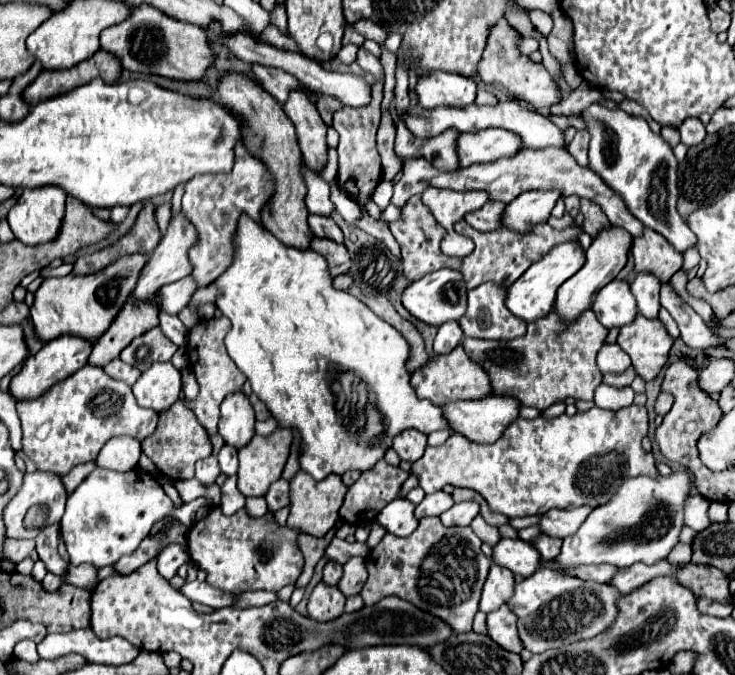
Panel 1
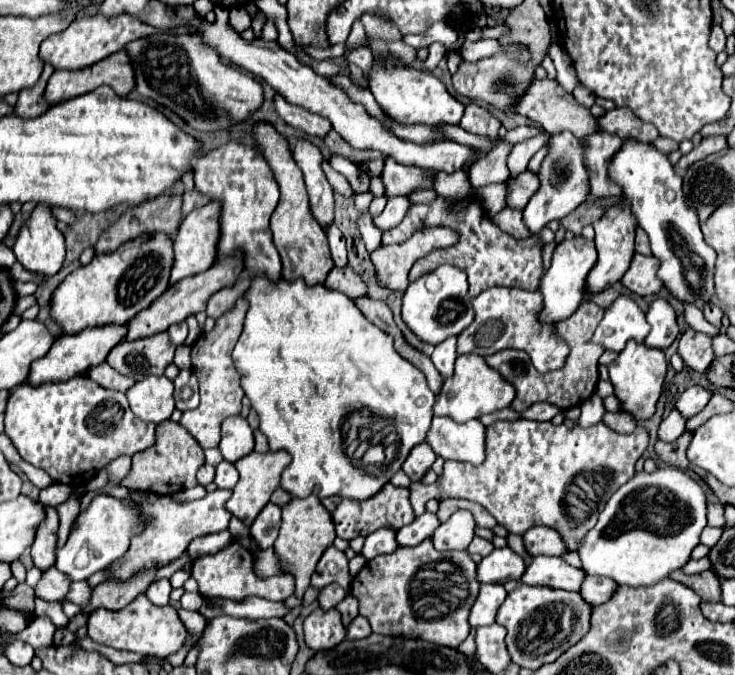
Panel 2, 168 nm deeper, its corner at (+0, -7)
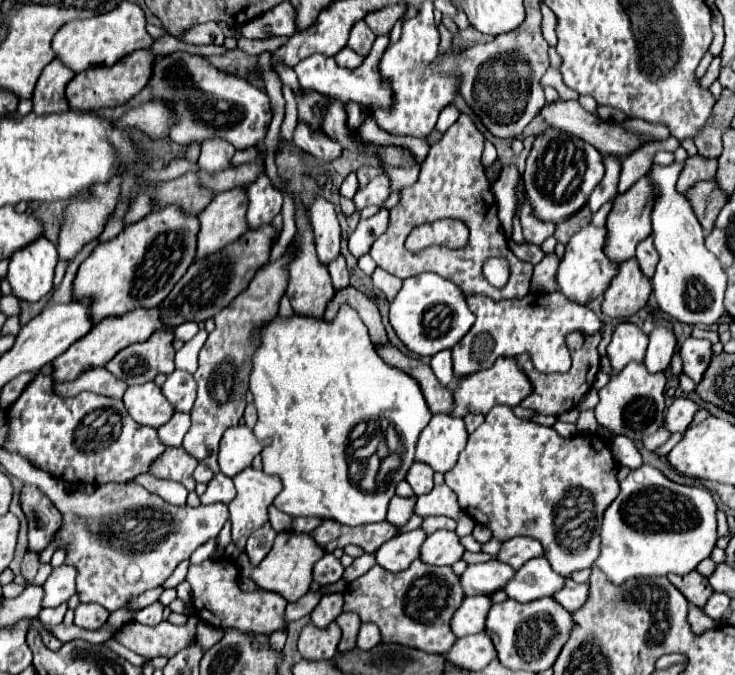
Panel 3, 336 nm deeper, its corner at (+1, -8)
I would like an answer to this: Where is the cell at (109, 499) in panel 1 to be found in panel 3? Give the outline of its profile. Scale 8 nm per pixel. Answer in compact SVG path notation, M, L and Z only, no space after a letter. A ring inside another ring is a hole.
M65 565L53 569L49 579L43 583L45 595L43 595L41 607L57 607L65 603L73 595L75 573L77 571L73 571L73 567L65 567Z

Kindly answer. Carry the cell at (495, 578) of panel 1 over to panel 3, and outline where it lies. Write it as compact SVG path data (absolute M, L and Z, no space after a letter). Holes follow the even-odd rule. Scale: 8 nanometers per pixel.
M485 595L465 599L449 623L451 633L455 637L481 633L485 629L485 615L489 613L489 607L491 607L491 599Z

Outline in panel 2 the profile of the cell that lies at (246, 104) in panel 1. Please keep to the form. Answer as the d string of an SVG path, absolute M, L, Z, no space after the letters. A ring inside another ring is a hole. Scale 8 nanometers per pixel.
M270 122L254 124L252 126L252 138L256 140L256 146L260 148L262 156L266 158L266 162L272 168L276 182L280 186L280 204L276 206L276 210L272 214L270 228L272 228L272 234L274 234L274 244L276 244L278 254L282 258L282 276L286 280L302 276L306 280L306 284L324 282L324 278L330 272L330 266L334 266L334 262L330 258L326 234L310 212L302 170L298 168L296 160L292 158L290 144L282 134L278 134L278 130Z

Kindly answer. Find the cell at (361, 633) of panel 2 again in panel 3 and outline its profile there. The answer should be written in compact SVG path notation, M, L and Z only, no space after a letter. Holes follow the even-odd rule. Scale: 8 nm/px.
M363 623L361 629L359 629L357 647L363 649L363 651L369 651L369 649L373 649L379 641L381 641L381 637L379 637L377 625L373 625L373 623Z

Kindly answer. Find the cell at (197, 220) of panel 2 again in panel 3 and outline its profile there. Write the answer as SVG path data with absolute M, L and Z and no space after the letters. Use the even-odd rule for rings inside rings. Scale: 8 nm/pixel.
M243 187L217 193L215 199L199 213L201 231L197 237L197 257L215 253L249 231L245 211L247 193Z

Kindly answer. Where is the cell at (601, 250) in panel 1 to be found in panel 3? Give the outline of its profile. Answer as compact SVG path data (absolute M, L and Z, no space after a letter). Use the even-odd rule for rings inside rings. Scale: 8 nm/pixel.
M641 177L625 195L617 195L613 209L607 217L607 247L605 253L611 261L621 263L625 259L635 257L635 247L639 241L651 235L651 209L655 199L659 197L659 189L649 181L649 177Z

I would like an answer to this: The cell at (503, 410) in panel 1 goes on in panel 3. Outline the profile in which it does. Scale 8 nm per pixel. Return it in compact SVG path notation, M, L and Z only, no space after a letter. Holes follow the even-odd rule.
M437 413L421 433L415 461L427 463L433 471L447 473L455 465L459 453L465 449L465 443L467 431L463 419Z

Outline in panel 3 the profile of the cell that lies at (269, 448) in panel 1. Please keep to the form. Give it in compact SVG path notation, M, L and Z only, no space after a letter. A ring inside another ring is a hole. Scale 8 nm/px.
M253 467L243 469L233 477L233 481L237 497L229 503L229 521L233 525L231 537L243 551L247 537L269 521L267 507L279 495L281 481L273 475L265 475L263 471L255 471Z

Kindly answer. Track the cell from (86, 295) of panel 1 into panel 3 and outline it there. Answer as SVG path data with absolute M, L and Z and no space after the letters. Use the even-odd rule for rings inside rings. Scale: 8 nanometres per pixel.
M177 205L149 213L145 219L127 225L117 237L99 243L93 249L77 271L73 283L75 299L93 299L89 309L93 323L109 315L123 315L133 309L159 307L195 261L197 233L199 219L185 213Z

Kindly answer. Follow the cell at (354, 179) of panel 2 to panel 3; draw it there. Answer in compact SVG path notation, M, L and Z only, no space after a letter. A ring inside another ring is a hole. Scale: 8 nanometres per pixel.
M351 173L351 175L347 175L347 179L345 179L345 181L343 181L343 185L341 185L341 195L343 195L343 197L347 197L347 199L353 199L353 195L355 195L357 187L359 187L357 177L355 177L355 173Z

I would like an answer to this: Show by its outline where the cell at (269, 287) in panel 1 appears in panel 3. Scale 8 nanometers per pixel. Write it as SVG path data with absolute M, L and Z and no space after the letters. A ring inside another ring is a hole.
M341 307L333 323L293 315L291 319L277 317L275 323L261 327L261 345L253 355L249 391L253 393L255 407L259 413L259 421L253 433L257 441L263 443L263 471L267 475L277 475L283 483L283 491L273 501L279 511L291 517L331 519L349 527L377 523L385 519L387 505L395 495L395 483L399 483L409 471L419 433L427 427L431 411L421 395L421 389L417 387L417 381L405 375L403 371L389 367L377 355L373 343L369 341L365 325L351 307ZM375 417L385 417L393 423L403 443L403 455L401 467L395 473L395 482L388 483L384 490L378 490L377 493L367 493L349 479L347 447L349 433L355 429L355 425L359 425L361 421L371 421Z

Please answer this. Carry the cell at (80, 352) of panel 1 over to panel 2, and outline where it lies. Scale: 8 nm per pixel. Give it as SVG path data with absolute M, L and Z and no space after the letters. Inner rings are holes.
M102 326L98 330L84 330L82 334L76 334L76 336L64 336L62 334L58 338L58 342L52 344L52 348L48 350L46 356L32 362L28 384L40 386L46 382L60 382L60 380L70 380L78 374L86 374L92 366L98 366L106 360L106 354L118 342L124 340L124 334L126 334L126 326Z

